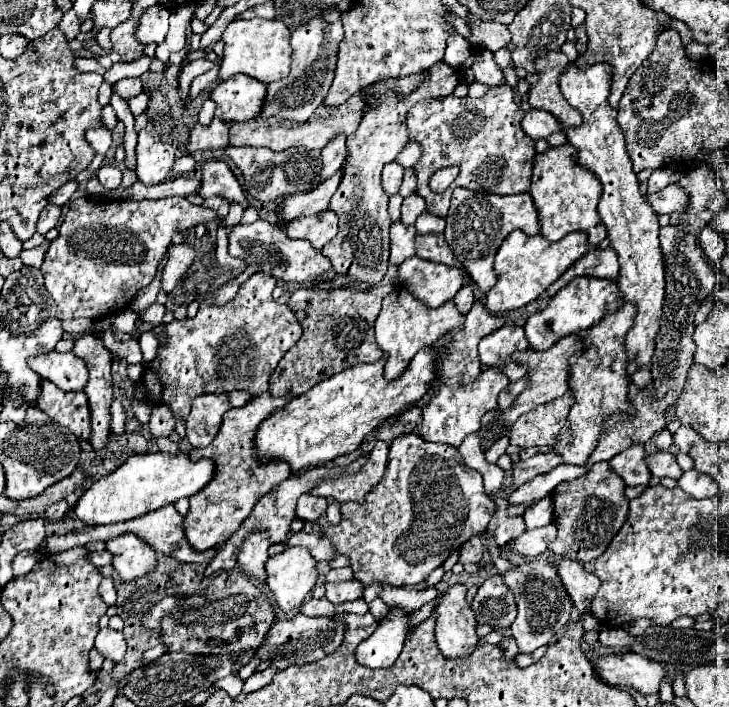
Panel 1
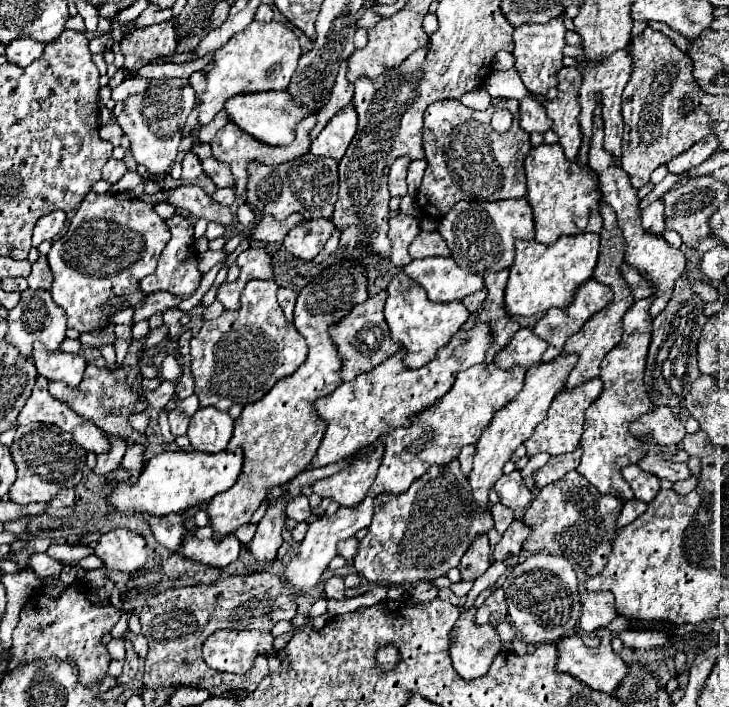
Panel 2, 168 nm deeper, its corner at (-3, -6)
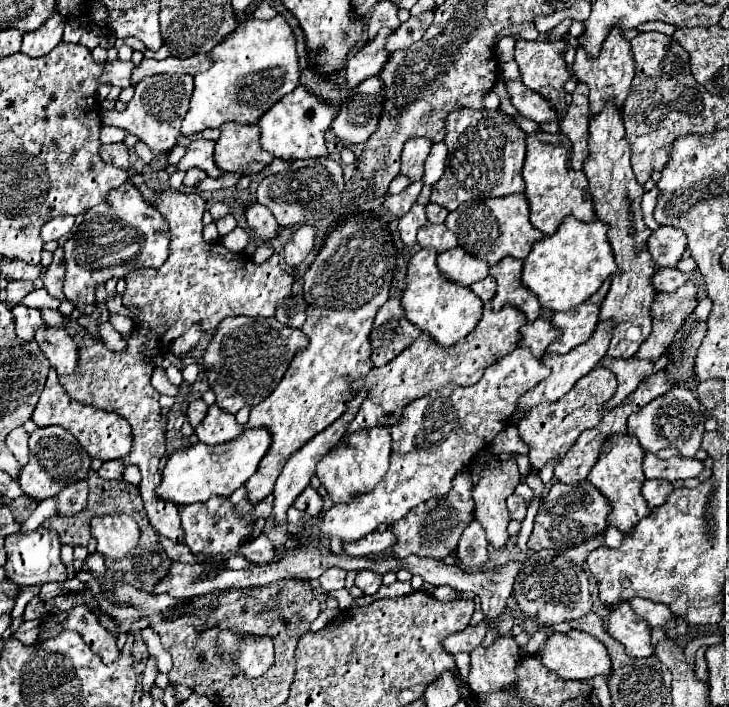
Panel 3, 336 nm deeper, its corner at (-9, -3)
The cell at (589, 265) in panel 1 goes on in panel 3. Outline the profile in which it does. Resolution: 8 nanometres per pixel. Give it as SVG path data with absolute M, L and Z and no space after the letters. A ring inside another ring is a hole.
M657 269L655 275L651 277L651 285L655 291L665 291L665 293L673 293L677 287L681 287L683 283L687 283L691 277L695 275L687 275L687 273L681 273L679 269Z

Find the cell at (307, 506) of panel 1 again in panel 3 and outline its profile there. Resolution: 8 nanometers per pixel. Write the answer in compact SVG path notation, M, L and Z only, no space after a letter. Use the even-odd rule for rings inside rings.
M307 487L299 495L299 499L295 499L293 507L297 507L299 511L303 511L309 517L317 517L319 511L321 511L321 507L323 507L323 499L321 499L321 495L313 487Z

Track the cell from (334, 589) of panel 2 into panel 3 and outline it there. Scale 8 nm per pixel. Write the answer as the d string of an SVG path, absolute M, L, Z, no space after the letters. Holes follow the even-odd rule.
M331 567L327 569L321 577L319 577L319 583L325 591L337 591L337 589L343 589L345 587L345 569L341 567Z

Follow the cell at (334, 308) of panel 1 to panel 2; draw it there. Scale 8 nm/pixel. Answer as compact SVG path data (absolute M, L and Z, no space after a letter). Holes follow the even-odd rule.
M379 292L377 296L371 296L367 302L355 306L355 308L343 318L343 322L339 322L339 324L331 330L333 340L337 342L337 350L339 350L339 354L341 354L341 358L343 358L343 370L341 370L343 382L353 380L353 378L357 378L359 374L373 370L377 364L381 364L383 360L387 360L389 356L393 356L393 354L401 348L401 342L395 342L395 340L391 338L389 326L387 326L385 318L383 318L385 298L387 298L385 292Z

